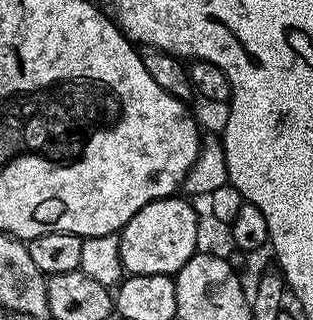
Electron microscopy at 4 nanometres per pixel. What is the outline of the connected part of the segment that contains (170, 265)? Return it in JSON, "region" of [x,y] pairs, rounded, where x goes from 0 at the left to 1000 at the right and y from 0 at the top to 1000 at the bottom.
{"region":[[[588,613],[511,616],[470,634],[383,722],[374,769],[390,844],[412,859],[562,859],[629,788],[626,691],[613,634]]]}

